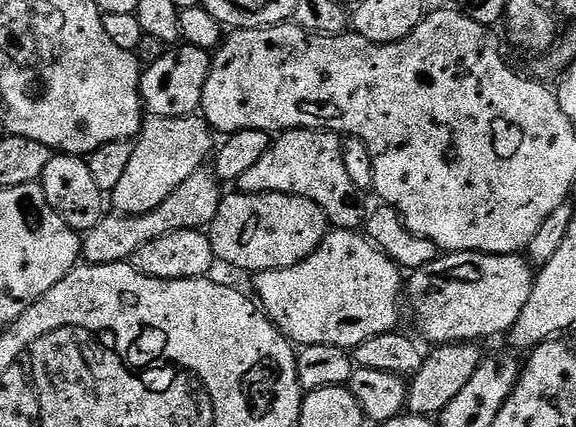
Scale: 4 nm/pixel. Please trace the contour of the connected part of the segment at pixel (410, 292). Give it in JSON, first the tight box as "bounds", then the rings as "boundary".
{"bounds":[407,251,535,344],"boundary":[[[455,251],[442,254],[435,261],[418,267],[407,279],[407,303],[413,306],[417,327],[430,339],[430,344],[468,343],[482,341],[492,335],[504,336],[519,321],[535,278],[534,268],[528,258],[520,254],[488,255],[482,251]]]}

